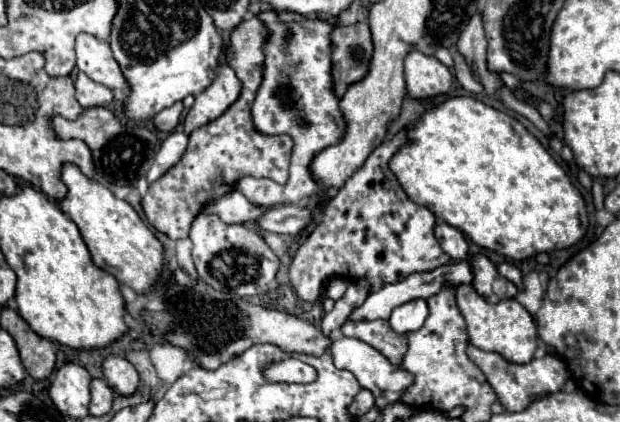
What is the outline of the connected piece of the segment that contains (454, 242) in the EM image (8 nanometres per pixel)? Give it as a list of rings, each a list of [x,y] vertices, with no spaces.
[[[436,225],[436,237],[440,239],[440,247],[450,255],[450,259],[466,259],[468,257],[468,241],[464,233],[452,225]]]

